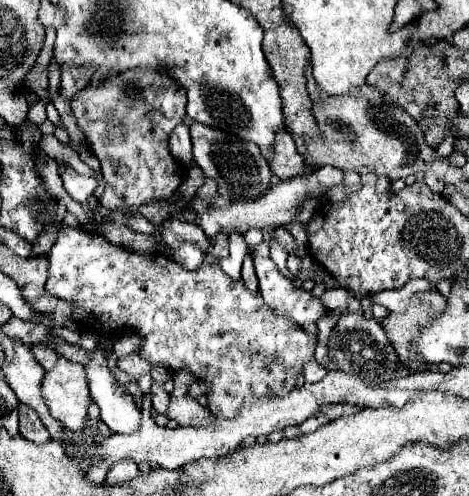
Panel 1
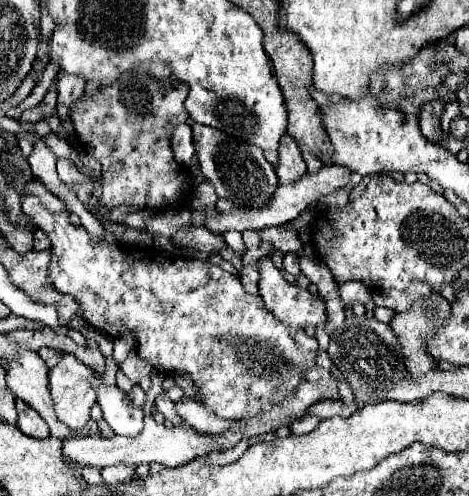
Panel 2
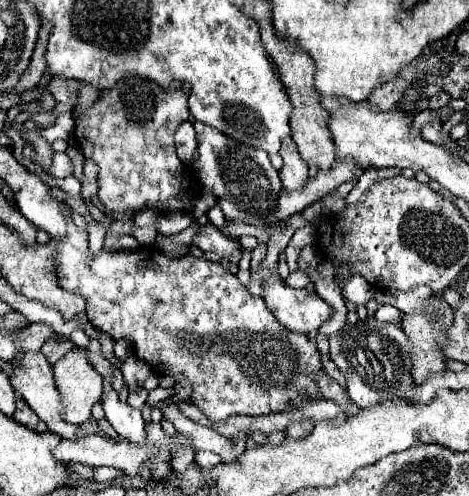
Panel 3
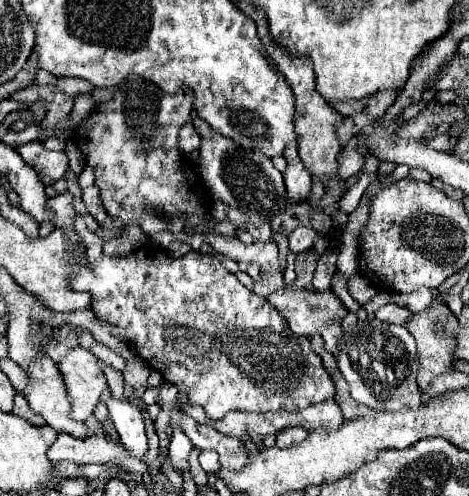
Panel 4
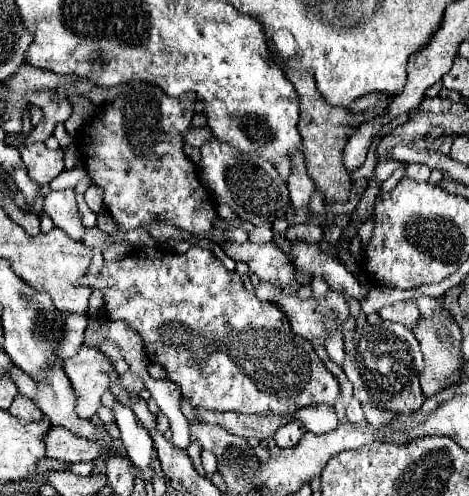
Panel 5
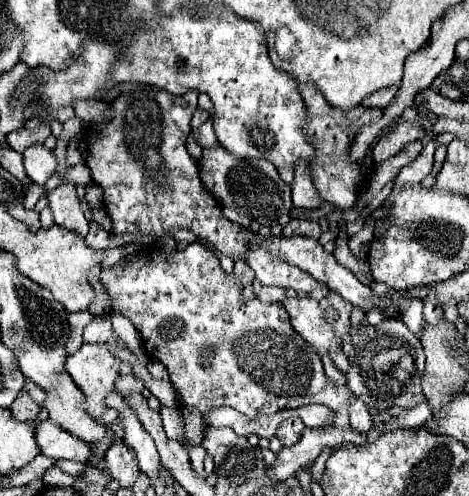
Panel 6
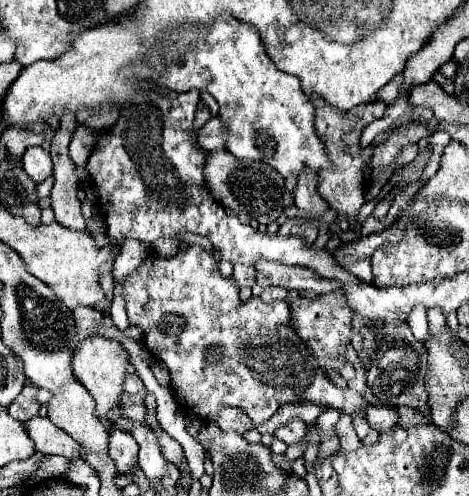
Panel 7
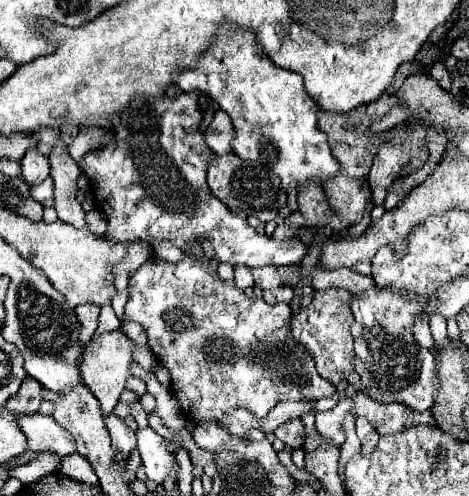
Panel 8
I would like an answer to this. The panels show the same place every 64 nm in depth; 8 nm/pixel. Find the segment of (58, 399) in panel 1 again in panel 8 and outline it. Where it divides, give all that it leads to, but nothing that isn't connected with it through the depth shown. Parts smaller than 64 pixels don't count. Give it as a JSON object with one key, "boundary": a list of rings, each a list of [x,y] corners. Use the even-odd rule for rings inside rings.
{"boundary":[[[122,330],[96,334],[84,346],[84,352],[82,352],[82,358],[80,358],[80,364],[78,364],[80,376],[82,376],[82,382],[88,386],[88,390],[98,398],[100,410],[102,410],[104,416],[110,414],[116,408],[120,394],[124,390],[124,382],[130,376],[130,364],[134,362],[132,360],[132,348],[134,348],[132,340]]]}

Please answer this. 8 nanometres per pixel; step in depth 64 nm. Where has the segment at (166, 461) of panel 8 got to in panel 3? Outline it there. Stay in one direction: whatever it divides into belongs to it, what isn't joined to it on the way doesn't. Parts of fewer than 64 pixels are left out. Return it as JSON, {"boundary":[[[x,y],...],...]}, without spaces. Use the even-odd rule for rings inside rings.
{"boundary":[[[106,392],[100,404],[106,412],[106,420],[122,438],[126,438],[128,442],[144,440],[144,420],[140,410],[132,408],[126,402],[120,402],[118,392]]]}

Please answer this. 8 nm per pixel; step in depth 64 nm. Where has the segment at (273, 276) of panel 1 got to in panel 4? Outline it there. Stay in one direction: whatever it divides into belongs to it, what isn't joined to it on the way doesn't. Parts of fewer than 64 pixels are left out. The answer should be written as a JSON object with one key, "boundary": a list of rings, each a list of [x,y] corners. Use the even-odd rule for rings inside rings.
{"boundary":[[[282,286],[266,298],[272,308],[280,312],[290,330],[300,336],[314,336],[320,332],[324,324],[340,320],[348,314],[340,298],[328,292],[312,292],[304,288],[288,288]]]}

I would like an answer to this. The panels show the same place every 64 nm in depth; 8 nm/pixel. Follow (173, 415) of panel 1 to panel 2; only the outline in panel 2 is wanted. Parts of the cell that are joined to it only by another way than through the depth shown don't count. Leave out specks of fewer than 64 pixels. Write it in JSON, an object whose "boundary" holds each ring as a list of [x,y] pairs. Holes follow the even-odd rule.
{"boundary":[[[192,398],[180,400],[176,404],[176,412],[188,426],[192,426],[200,432],[208,432],[208,434],[220,434],[226,428],[230,428],[230,424],[234,424],[232,420],[222,420],[216,414],[208,412],[202,402],[196,402]]]}

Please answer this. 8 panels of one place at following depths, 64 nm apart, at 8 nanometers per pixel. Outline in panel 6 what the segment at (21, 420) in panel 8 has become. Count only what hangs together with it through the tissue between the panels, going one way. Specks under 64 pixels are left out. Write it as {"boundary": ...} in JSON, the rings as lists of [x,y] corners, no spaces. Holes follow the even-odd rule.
{"boundary":[[[42,422],[36,428],[36,442],[44,456],[54,460],[74,460],[74,462],[88,462],[94,454],[92,444],[76,438],[74,434],[58,428],[56,424]]]}

